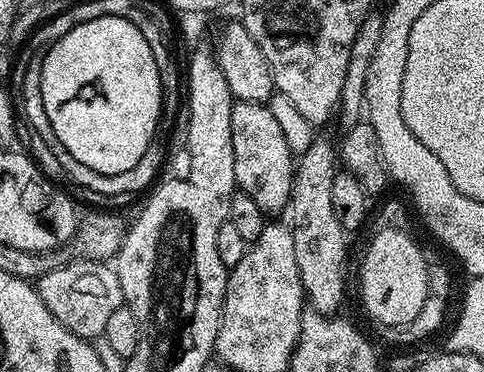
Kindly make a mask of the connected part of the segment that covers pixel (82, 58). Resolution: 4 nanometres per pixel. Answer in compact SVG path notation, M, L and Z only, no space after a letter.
M124 17L93 19L67 31L47 51L49 53L43 54L44 66L41 69L42 100L47 118L62 146L79 163L106 175L117 175L134 167L157 136L160 104L164 101L158 63L142 31Z

